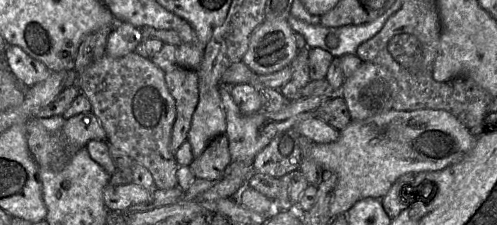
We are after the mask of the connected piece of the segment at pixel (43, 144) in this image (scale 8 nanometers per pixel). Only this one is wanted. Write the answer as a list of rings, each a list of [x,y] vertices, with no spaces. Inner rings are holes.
[[[92,111],[67,118],[62,128],[55,132],[48,131],[36,117],[29,119],[25,123],[25,127],[28,147],[36,164],[39,168],[53,171],[62,170],[72,156],[85,147],[88,141],[94,139],[106,141],[106,132]]]

